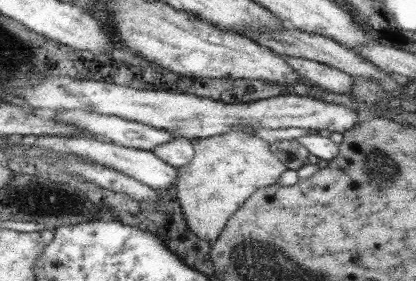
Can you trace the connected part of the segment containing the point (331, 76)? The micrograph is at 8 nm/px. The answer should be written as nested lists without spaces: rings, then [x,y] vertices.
[[[283,55],[283,58],[295,73],[309,82],[310,86],[320,86],[325,90],[341,94],[353,90],[352,76],[337,68],[303,57]]]

